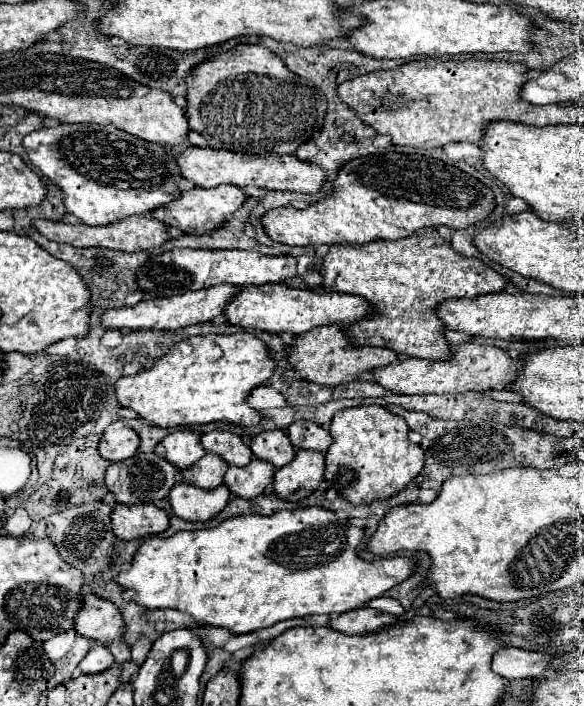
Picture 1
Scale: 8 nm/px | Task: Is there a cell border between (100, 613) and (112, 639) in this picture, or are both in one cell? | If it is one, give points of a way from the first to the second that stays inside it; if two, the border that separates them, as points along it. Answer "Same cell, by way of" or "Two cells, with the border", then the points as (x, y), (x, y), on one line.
Same cell, by way of (110, 624)

